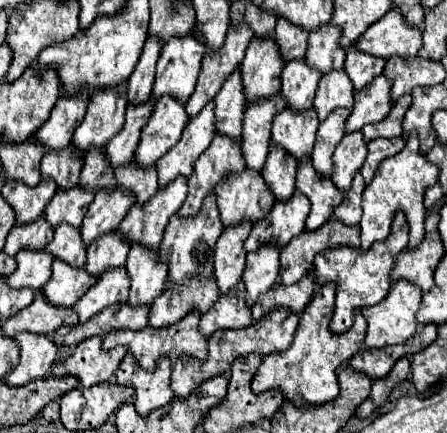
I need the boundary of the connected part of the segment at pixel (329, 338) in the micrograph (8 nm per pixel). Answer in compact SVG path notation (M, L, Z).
M329 282L321 286L311 304L301 312L299 326L295 330L295 338L291 342L291 348L275 354L267 354L253 378L253 392L259 394L269 388L281 388L285 392L285 400L291 400L293 404L323 404L327 400L333 400L339 394L339 382L335 376L335 370L341 362L349 360L361 346L367 322L363 316L357 316L353 326L347 332L335 334L329 332L329 322L334 311L336 284Z

